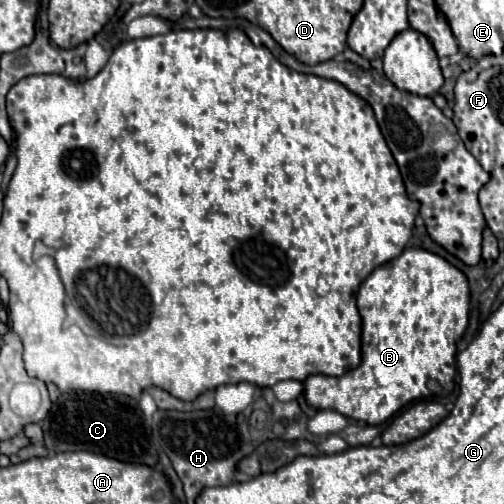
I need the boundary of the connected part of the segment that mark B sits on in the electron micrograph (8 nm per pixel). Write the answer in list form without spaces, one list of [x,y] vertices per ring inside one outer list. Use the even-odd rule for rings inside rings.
[[[406,248],[398,258],[378,266],[360,286],[356,294],[358,312],[362,316],[362,362],[356,370],[340,378],[324,374],[304,380],[304,398],[320,410],[336,410],[346,418],[380,426],[412,400],[434,396],[430,384],[438,382],[442,390],[450,390],[456,374],[456,344],[468,326],[470,288],[466,276],[444,258],[422,248]]]

